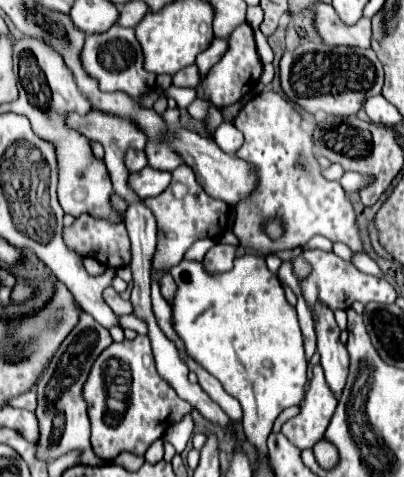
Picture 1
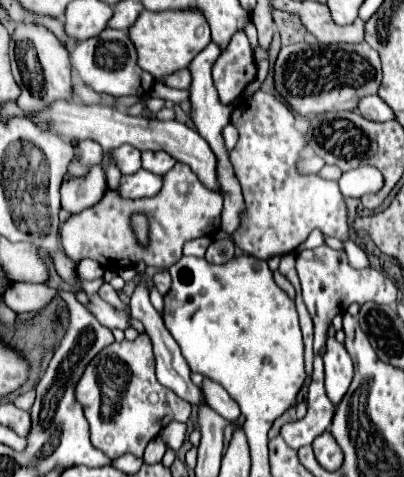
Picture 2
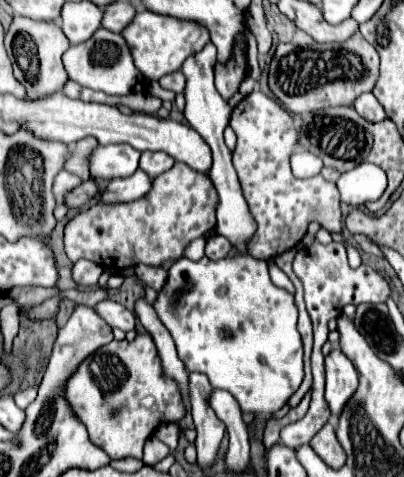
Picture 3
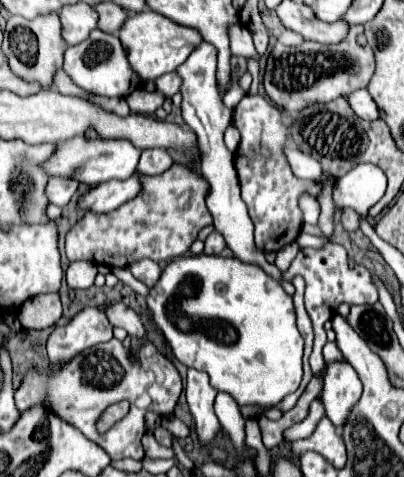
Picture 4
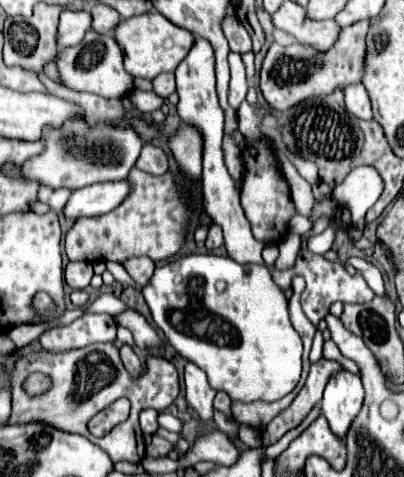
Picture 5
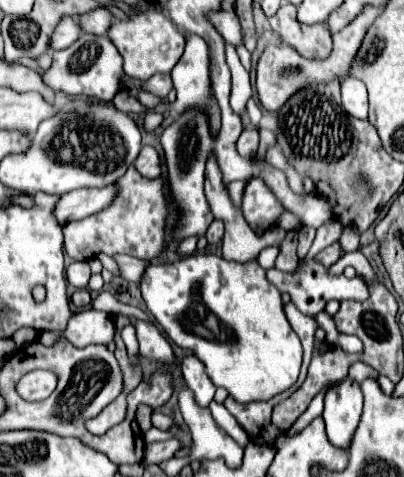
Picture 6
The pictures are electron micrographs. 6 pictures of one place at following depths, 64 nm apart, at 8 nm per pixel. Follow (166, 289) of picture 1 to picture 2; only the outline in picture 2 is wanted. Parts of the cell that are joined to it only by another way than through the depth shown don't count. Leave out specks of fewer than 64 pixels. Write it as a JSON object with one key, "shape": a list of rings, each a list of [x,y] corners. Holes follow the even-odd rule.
{"shape":[[[168,270],[156,272],[156,274],[152,276],[152,282],[154,282],[154,286],[156,286],[156,290],[158,290],[160,294],[166,294],[166,292],[170,290],[170,276],[168,276]]]}

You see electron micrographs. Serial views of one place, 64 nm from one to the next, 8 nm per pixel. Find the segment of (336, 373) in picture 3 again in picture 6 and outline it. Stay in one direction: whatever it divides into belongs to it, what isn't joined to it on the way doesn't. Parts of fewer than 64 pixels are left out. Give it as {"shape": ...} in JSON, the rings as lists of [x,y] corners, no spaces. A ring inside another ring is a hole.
{"shape":[[[344,378],[340,380],[324,398],[324,422],[328,440],[340,448],[348,450],[352,432],[356,432],[356,424],[362,414],[362,392],[358,382]]]}

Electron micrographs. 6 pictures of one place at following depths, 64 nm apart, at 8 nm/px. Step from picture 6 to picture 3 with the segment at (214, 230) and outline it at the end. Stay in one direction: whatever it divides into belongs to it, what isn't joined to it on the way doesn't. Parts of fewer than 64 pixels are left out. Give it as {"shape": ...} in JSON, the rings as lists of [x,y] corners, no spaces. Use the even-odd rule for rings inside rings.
{"shape":[[[214,234],[214,236],[210,236],[210,238],[206,240],[206,256],[208,256],[210,260],[226,258],[230,250],[232,250],[230,242],[228,242],[224,236],[220,236],[220,234]]]}

